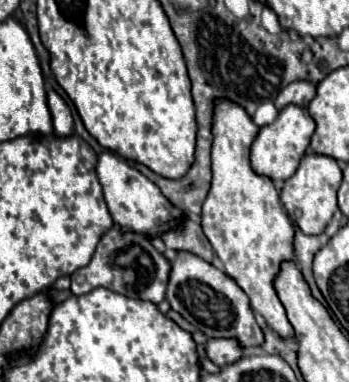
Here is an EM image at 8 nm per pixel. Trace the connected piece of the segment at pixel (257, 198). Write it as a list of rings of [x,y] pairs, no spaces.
[[[219,100],[213,116],[213,182],[203,204],[201,226],[211,242],[215,254],[223,262],[225,272],[237,280],[247,292],[251,306],[259,312],[267,326],[275,330],[283,340],[295,340],[293,326],[287,320],[285,308],[273,288],[273,280],[285,260],[295,260],[293,252],[293,222],[285,214],[279,194],[273,182],[253,172],[249,164],[249,148],[257,138],[259,128],[247,116],[247,112],[229,102]]]

